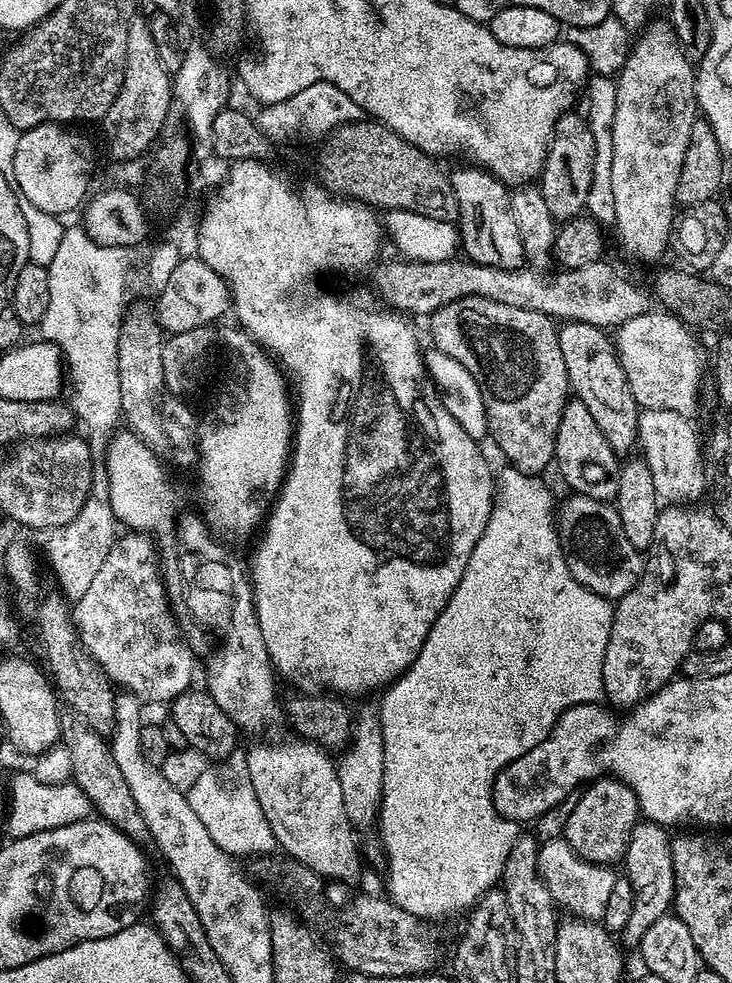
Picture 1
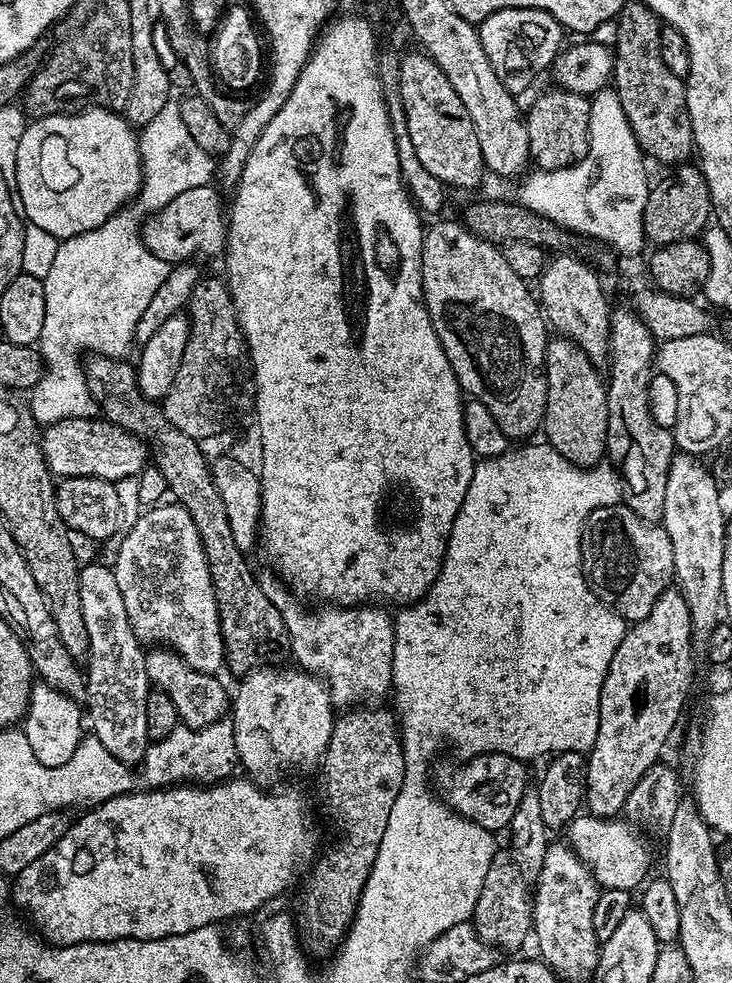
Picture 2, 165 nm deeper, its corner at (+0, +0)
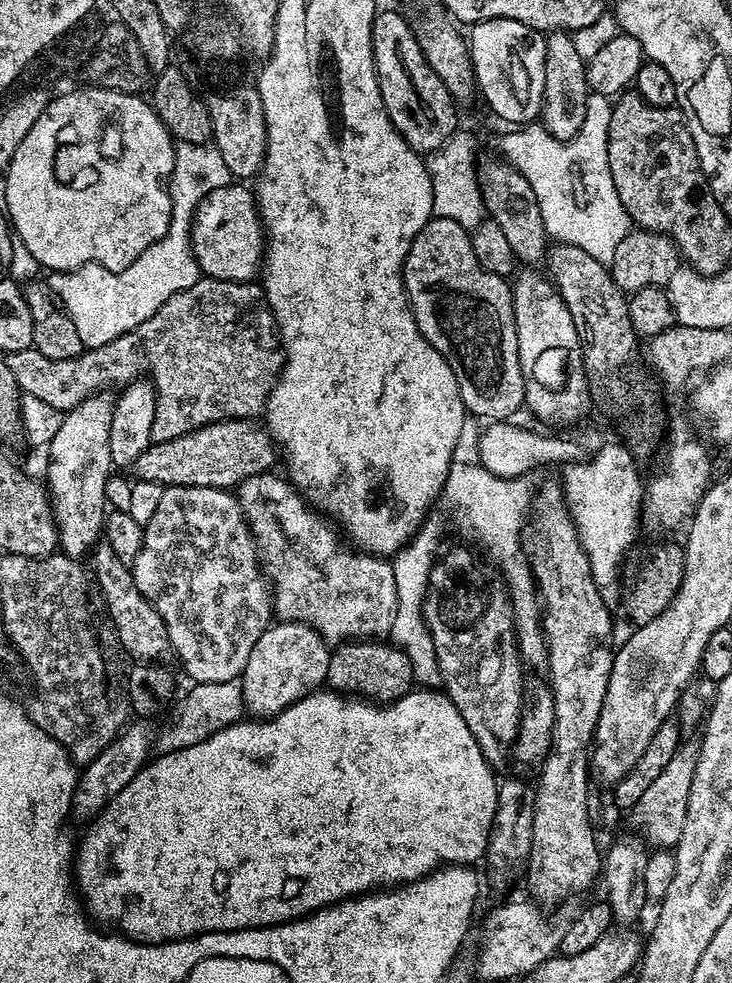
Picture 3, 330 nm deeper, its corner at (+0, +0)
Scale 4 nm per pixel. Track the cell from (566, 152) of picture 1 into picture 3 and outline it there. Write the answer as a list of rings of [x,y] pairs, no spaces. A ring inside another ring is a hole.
[[[551,31],[545,35],[544,45],[544,104],[540,107],[538,120],[554,138],[569,140],[578,134],[578,130],[582,130],[582,122],[586,120],[586,102],[590,95],[586,78],[588,65],[574,47],[570,32]]]

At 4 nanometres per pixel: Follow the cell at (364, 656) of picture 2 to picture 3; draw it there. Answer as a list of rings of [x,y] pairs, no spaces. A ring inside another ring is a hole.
[[[269,470],[254,474],[254,478],[246,478],[246,482],[235,489],[234,495],[240,501],[240,509],[244,511],[249,530],[256,537],[260,566],[270,585],[275,619],[304,623],[332,646],[349,640],[387,637],[394,626],[394,614],[398,606],[398,590],[391,563],[378,556],[369,556],[367,552],[345,543],[329,517],[310,510],[303,495],[283,475],[275,476],[274,473]]]

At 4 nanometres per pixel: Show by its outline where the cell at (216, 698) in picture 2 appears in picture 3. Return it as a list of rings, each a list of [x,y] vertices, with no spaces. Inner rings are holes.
[[[107,542],[96,544],[90,559],[90,572],[94,577],[95,587],[97,584],[104,595],[104,604],[108,607],[108,616],[112,619],[112,628],[116,631],[121,646],[128,652],[136,652],[135,659],[140,662],[167,661],[167,656],[172,652],[172,643],[168,637],[166,622],[162,622],[162,614],[158,614],[158,610],[154,610],[154,606],[142,594],[142,590],[138,590],[131,567],[124,564],[118,554],[114,554]]]

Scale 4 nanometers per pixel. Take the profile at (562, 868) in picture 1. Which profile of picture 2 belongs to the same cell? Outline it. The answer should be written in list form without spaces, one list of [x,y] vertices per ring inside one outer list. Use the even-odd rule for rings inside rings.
[[[579,814],[569,821],[566,834],[566,843],[576,851],[578,858],[582,858],[601,889],[632,892],[649,879],[648,867],[652,864],[652,852],[644,841],[645,833],[631,823],[620,818]]]

